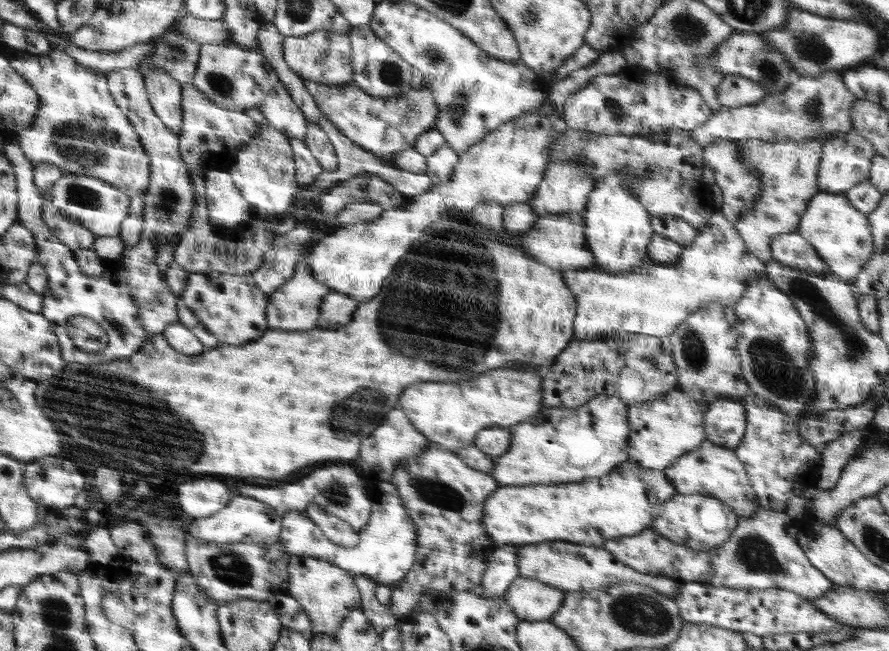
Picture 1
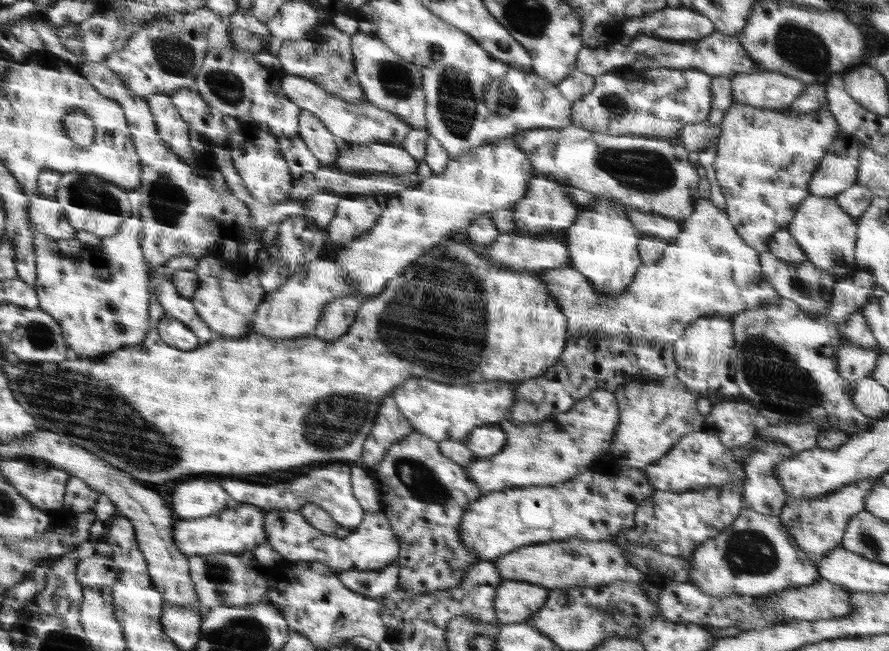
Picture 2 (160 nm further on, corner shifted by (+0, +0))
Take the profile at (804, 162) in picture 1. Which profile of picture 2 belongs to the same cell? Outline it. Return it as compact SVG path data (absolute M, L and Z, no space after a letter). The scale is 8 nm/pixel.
M733 104L721 122L721 135L717 140L714 168L716 181L725 196L725 212L738 236L756 252L769 251L772 234L786 229L792 222L800 204L807 198L808 184L826 151L837 139L837 122L828 107L801 115L787 115L773 109Z

